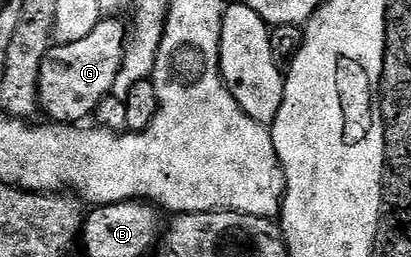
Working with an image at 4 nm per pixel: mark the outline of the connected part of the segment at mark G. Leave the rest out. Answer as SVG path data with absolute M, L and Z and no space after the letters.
M103 18L102 22L80 41L72 45L63 43L51 46L42 62L38 78L38 101L43 112L51 115L58 125L78 125L86 119L102 102L111 98L116 77L126 60L128 27L118 19Z

